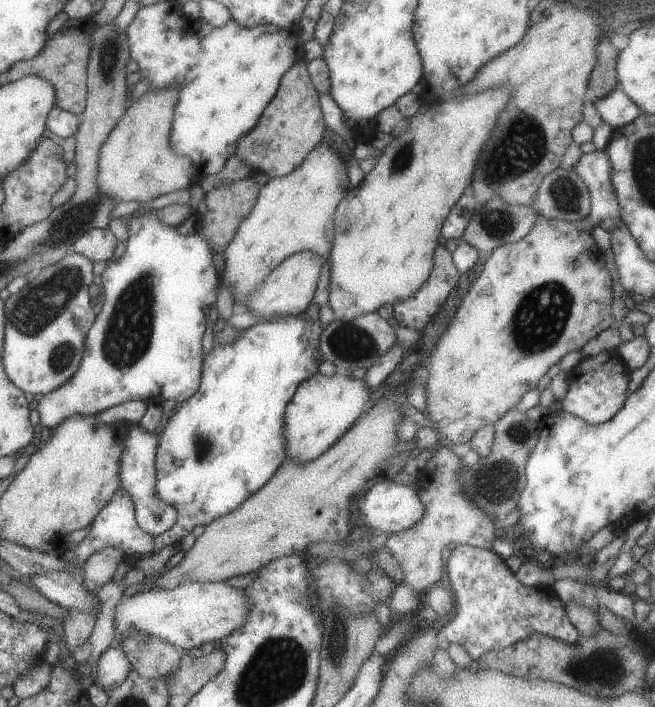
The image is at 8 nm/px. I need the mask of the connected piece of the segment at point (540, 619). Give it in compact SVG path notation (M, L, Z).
M457 545L451 552L444 583L454 593L455 614L442 621L441 637L462 644L474 661L484 653L506 648L534 633L568 644L579 639L580 634L556 593L551 588L522 584L493 548Z

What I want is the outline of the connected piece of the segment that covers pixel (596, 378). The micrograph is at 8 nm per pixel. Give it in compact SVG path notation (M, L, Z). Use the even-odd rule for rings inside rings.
M617 351L601 352L585 357L569 374L569 389L561 400L562 411L572 413L590 424L610 420L626 402L629 395L629 371Z

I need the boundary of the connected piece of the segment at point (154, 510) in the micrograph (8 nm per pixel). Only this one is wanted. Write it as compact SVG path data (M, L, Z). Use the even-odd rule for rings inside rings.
M131 423L125 432L123 449L121 450L119 479L124 491L132 495L136 504L136 518L140 528L154 536L170 530L177 521L178 511L154 494L154 485L157 479L155 456L157 453L157 434L148 432L138 423Z

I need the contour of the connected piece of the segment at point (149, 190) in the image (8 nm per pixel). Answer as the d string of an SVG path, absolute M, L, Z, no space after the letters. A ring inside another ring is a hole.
M174 87L162 91L148 88L136 102L128 102L130 106L100 149L97 176L99 192L116 204L130 200L142 204L168 192L190 188L192 161L176 154L169 143L177 103L177 89Z

